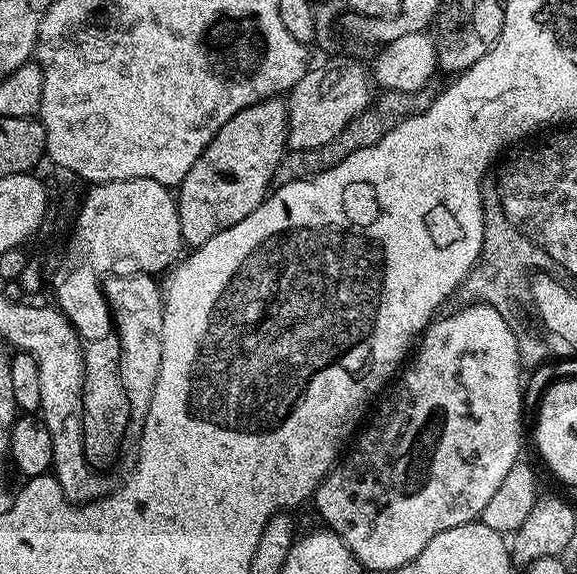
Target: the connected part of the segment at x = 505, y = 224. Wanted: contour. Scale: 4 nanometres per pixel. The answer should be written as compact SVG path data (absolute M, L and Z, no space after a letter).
M489 173L481 181L482 205L482 249L473 269L462 279L454 296L446 302L448 310L458 310L460 306L472 303L487 304L503 314L510 314L515 305L530 298L530 283L534 273L550 268L551 262L543 249L536 245L527 235L521 234L505 216L501 205L499 180Z

